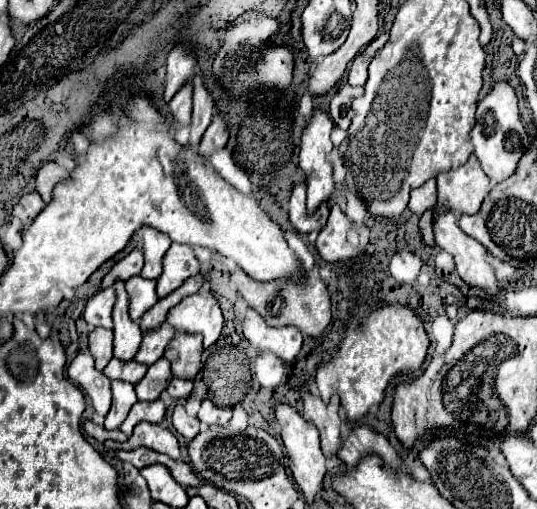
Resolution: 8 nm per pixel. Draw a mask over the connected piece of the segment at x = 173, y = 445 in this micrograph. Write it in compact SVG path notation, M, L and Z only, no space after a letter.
M140 424L134 428L134 434L128 438L128 442L118 444L118 442L106 442L108 448L112 450L134 450L134 448L150 448L154 452L168 454L170 458L178 460L180 458L180 448L178 448L178 438L164 426L160 424Z

